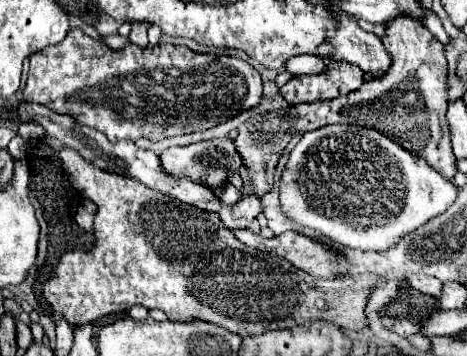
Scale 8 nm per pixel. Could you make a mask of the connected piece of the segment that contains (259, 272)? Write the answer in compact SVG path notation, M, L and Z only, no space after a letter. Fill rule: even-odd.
M65 148L59 152L63 170L67 172L71 184L81 196L97 204L95 214L95 248L93 250L70 250L61 257L55 274L45 282L43 296L53 304L53 322L65 318L73 328L95 322L109 314L119 314L131 310L135 304L145 308L163 310L173 322L205 320L223 326L239 336L261 334L265 330L291 328L297 324L307 324L307 320L327 320L339 324L345 330L367 328L365 308L373 294L373 288L383 282L377 274L359 276L337 276L337 278L313 278L283 258L247 248L235 234L225 228L219 214L203 212L191 204L183 204L173 196L155 192L131 176L105 172L87 160L83 160L75 150Z

